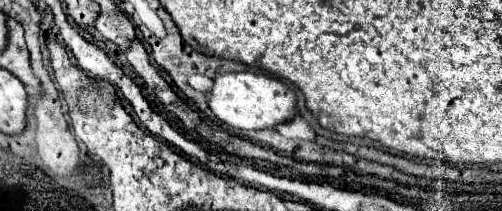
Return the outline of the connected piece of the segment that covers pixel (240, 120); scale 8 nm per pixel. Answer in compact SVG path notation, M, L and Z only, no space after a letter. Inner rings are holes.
M225 73L213 79L209 109L221 123L233 129L275 129L281 123L289 123L297 115L297 95L289 85L265 73Z

